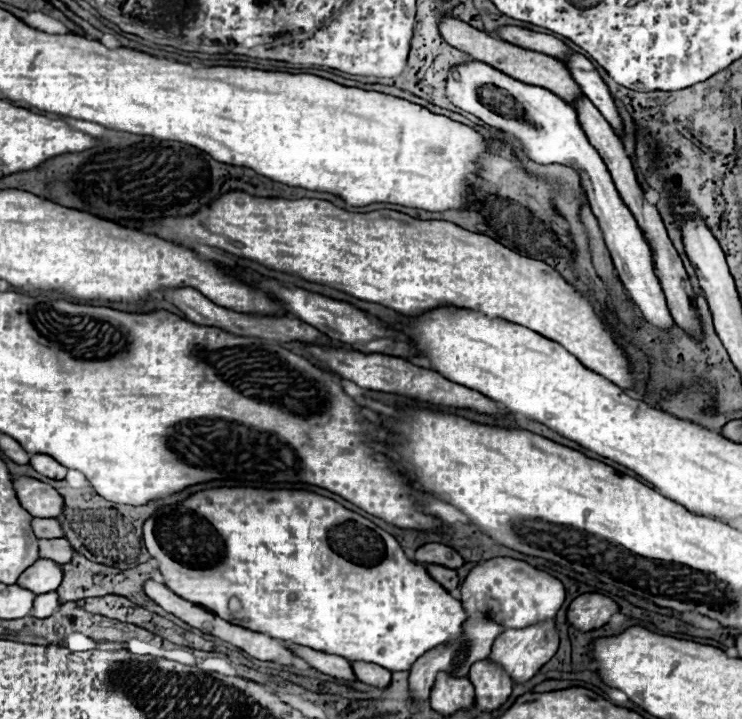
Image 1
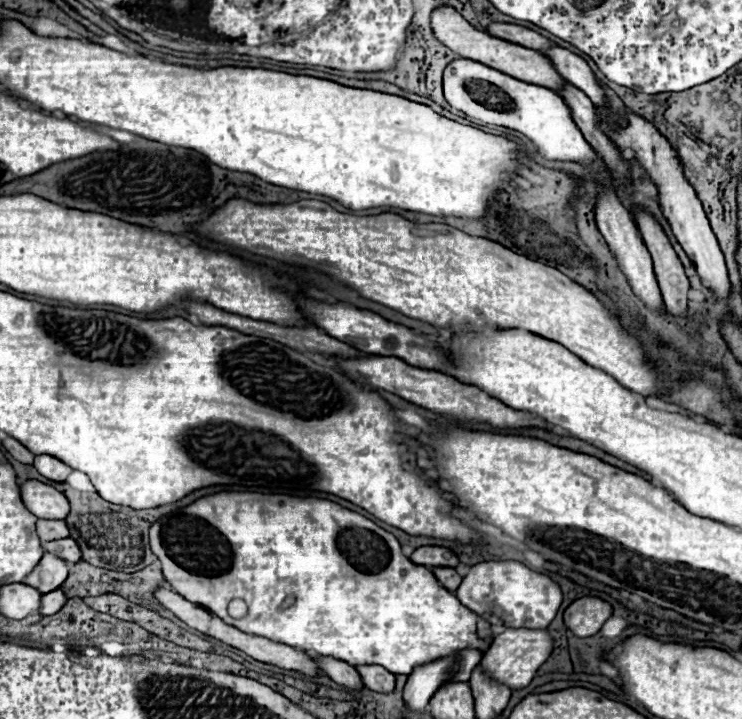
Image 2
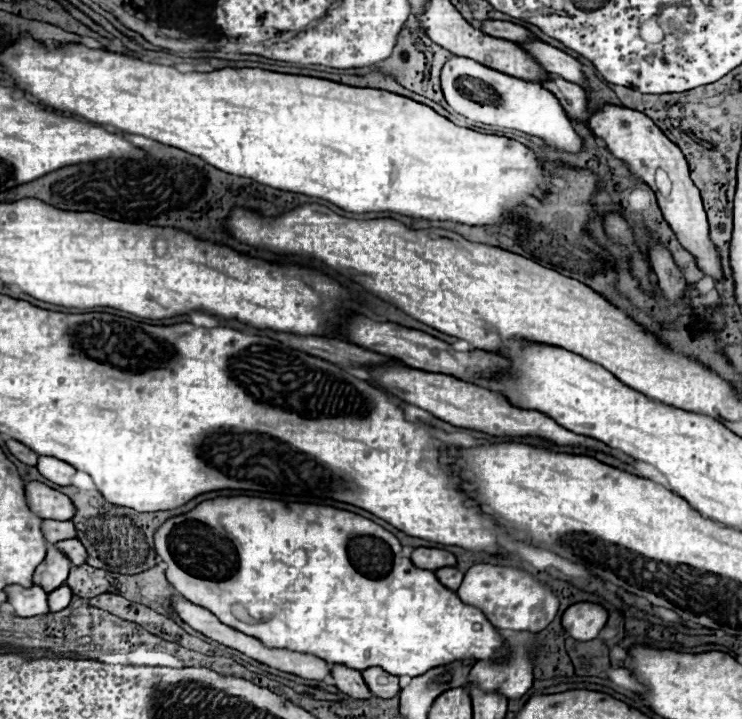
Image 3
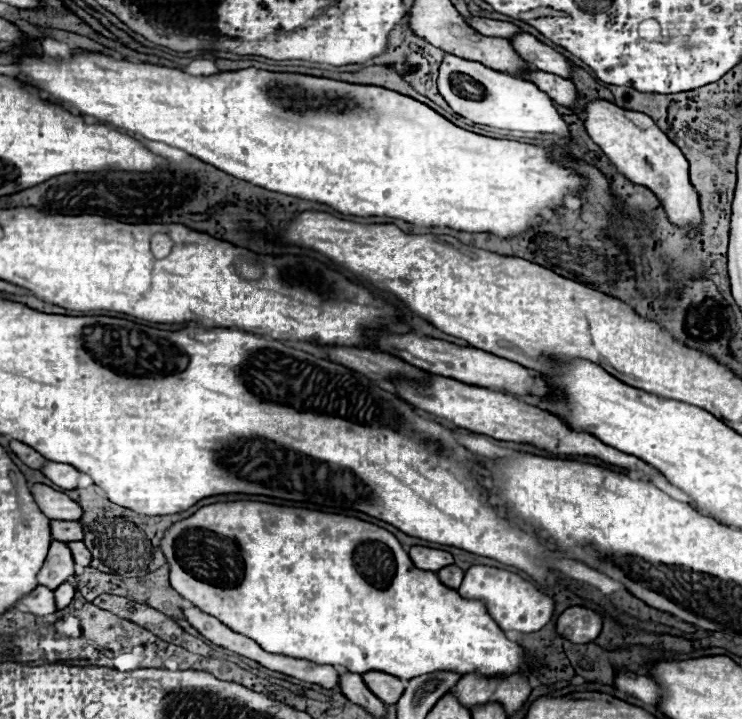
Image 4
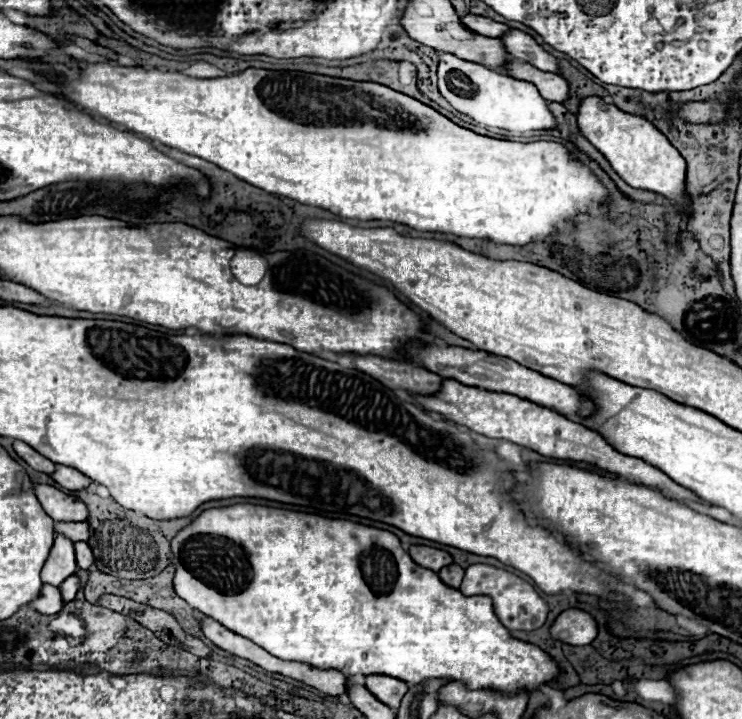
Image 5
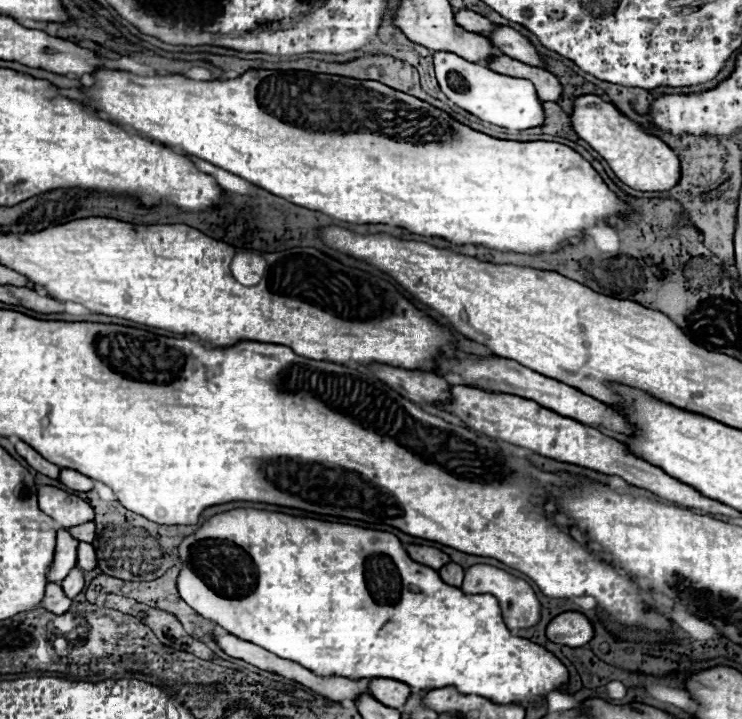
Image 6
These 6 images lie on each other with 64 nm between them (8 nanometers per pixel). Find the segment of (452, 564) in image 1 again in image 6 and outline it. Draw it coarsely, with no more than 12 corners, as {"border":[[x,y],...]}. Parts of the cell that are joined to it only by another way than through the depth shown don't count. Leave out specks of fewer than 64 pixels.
{"border":[[408,546],[418,564],[440,570],[450,562],[448,554],[428,546]]}

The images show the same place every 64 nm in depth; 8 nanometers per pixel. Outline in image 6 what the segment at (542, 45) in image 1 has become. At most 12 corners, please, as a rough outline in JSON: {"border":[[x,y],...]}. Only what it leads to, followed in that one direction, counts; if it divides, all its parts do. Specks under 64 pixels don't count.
{"border":[[466,8],[454,10],[454,20],[468,32],[492,32],[492,24]]}

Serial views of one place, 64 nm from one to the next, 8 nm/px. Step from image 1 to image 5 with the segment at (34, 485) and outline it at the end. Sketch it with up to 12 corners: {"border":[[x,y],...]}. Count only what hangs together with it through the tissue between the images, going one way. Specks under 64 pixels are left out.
{"border":[[46,484],[36,486],[54,522],[86,522],[84,502]]}

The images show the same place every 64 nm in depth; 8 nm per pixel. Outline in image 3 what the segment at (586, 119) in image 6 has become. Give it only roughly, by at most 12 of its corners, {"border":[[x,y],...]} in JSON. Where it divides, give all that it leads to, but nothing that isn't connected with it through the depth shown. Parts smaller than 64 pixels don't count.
{"border":[[602,104],[590,132],[656,192],[700,270],[722,278],[680,148],[646,114]]}

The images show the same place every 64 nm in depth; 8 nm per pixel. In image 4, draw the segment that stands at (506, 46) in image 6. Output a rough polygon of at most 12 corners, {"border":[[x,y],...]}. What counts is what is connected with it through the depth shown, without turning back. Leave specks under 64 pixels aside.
{"border":[[532,34],[510,38],[522,60],[538,70],[570,78],[572,66],[562,54]]}

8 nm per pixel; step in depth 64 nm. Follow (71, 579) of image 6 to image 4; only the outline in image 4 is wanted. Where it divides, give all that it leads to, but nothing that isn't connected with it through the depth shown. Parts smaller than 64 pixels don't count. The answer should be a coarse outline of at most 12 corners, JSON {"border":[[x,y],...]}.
{"border":[[70,580],[58,590],[56,594],[56,606],[58,610],[66,608],[74,598],[74,584]]}

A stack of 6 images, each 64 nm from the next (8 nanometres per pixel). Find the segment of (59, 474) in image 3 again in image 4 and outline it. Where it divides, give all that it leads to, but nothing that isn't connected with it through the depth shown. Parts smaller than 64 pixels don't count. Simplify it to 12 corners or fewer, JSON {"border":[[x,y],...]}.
{"border":[[50,462],[42,472],[64,490],[78,488],[74,466]]}

